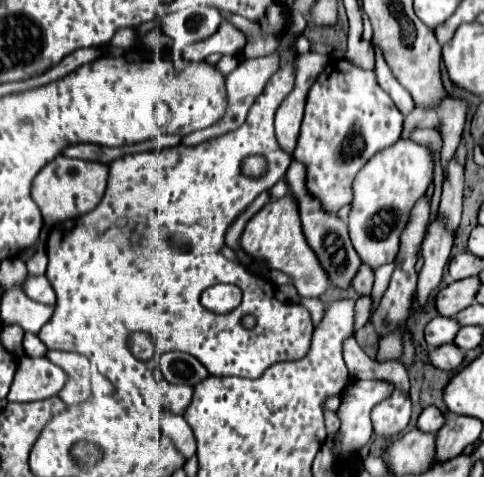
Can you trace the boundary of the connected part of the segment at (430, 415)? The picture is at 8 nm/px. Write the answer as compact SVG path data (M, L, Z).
M426 407L418 417L418 429L426 433L436 433L444 425L444 413L438 407Z

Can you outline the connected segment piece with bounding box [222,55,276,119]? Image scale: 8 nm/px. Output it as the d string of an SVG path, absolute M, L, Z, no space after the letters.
M272 55L240 61L238 67L224 79L228 109L222 119L247 117L250 107L274 71L276 71L276 59Z

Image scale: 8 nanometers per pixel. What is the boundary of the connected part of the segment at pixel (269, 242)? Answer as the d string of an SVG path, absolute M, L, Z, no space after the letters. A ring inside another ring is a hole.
M290 193L276 201L268 201L246 223L246 229L240 237L240 245L250 257L260 257L268 263L270 269L286 273L292 279L292 285L296 287L300 297L320 297L330 285L324 267L320 265L320 261L316 261L316 255L304 241L304 233L300 229L300 215L296 209L296 197L292 197Z

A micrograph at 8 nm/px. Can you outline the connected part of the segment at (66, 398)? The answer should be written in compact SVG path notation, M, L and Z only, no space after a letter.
M48 351L46 357L64 367L68 373L68 385L58 393L66 405L78 405L90 397L90 363L84 355L66 351Z

